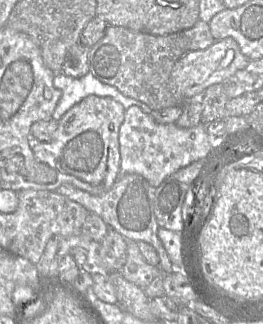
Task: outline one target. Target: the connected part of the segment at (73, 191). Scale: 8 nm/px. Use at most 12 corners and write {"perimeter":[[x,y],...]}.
{"perimeter":[[120,175],[105,194],[55,192],[99,215],[126,240],[151,244],[160,273],[173,263],[158,237],[156,188]]}

